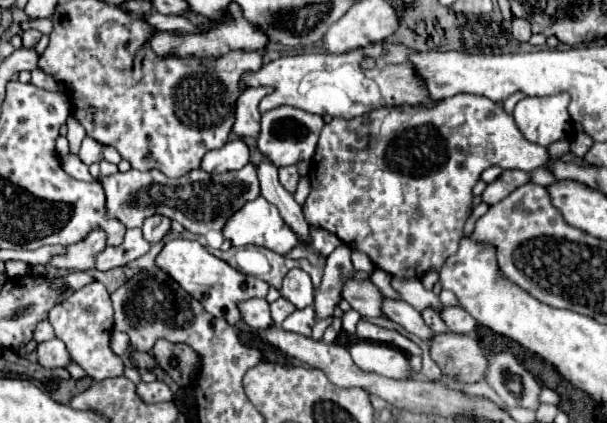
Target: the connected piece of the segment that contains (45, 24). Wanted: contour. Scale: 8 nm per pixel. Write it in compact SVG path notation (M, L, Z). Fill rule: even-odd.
M30 19L30 21L18 23L18 27L22 31L26 31L26 29L38 29L40 33L46 33L48 35L52 31L52 21L50 19Z

